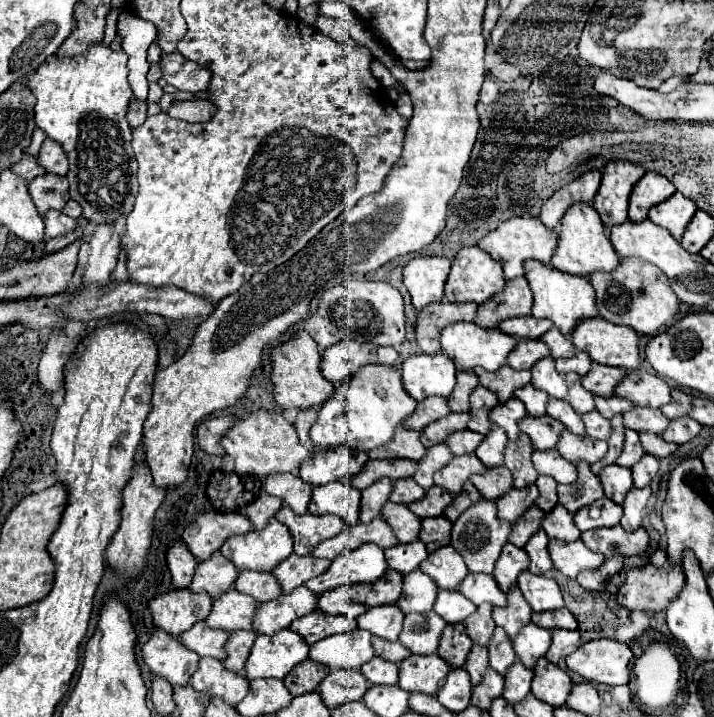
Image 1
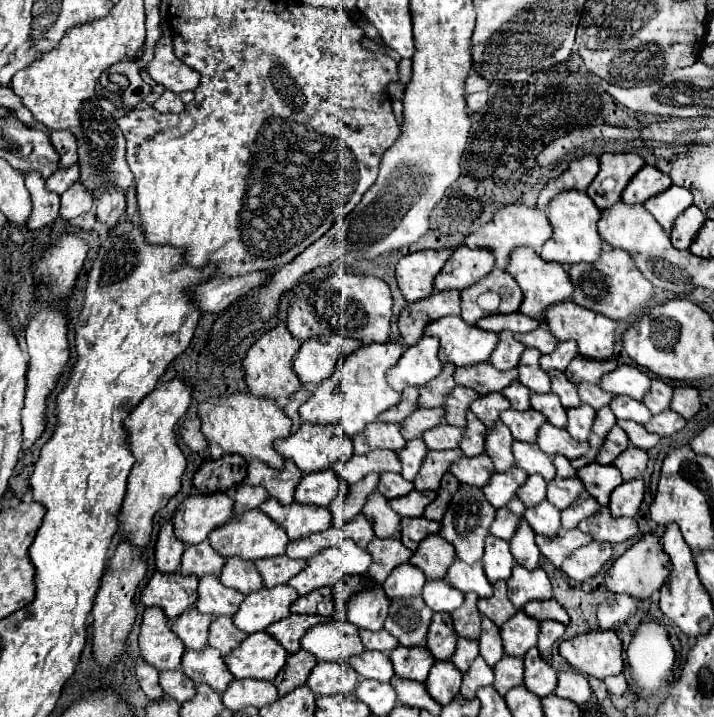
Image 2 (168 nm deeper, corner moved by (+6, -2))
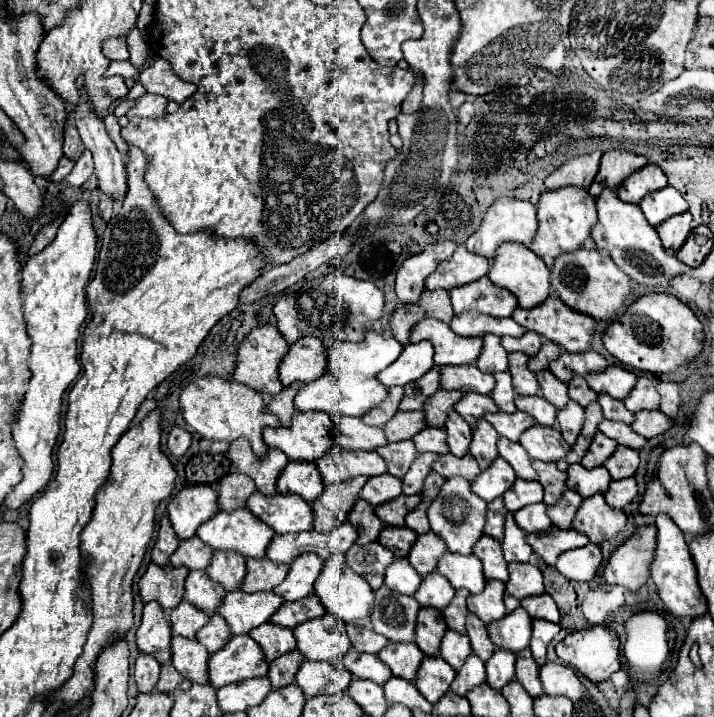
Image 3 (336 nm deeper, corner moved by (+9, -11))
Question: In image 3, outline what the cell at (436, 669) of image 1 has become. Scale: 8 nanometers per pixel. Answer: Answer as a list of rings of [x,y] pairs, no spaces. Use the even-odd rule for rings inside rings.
[[[389,642],[377,656],[391,668],[393,676],[413,682],[423,652],[417,648],[415,642]]]

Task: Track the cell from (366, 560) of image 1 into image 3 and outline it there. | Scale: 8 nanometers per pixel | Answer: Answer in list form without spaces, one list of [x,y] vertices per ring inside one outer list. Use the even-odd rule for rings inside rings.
[[[301,554],[289,564],[285,580],[273,588],[283,600],[301,600],[313,592],[313,582],[321,574],[323,560],[317,554]]]

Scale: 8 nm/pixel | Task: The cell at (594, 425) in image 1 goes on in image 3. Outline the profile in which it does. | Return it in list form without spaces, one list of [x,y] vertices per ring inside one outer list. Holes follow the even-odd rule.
[[[569,400],[569,404],[557,412],[557,422],[559,422],[561,434],[563,434],[563,438],[565,438],[565,442],[569,446],[575,444],[575,440],[577,440],[577,436],[581,432],[583,420],[585,420],[583,408],[573,400]]]

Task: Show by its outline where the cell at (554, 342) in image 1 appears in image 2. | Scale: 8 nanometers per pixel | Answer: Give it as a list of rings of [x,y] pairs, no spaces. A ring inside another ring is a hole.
[[[538,327],[536,331],[530,331],[530,333],[516,333],[516,339],[520,339],[520,343],[524,343],[526,347],[538,349],[544,355],[552,353],[558,345],[556,337],[546,327]]]

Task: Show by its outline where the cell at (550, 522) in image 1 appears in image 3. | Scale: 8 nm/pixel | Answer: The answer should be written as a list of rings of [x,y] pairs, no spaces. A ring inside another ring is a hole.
[[[543,502],[525,506],[515,512],[515,522],[525,532],[547,532],[551,528],[551,520],[545,510],[547,506]]]

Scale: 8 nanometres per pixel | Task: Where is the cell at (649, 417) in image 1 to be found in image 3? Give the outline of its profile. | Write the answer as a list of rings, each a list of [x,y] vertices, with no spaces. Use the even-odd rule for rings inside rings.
[[[599,394],[597,402],[603,408],[605,418],[609,420],[617,420],[617,422],[625,422],[625,424],[633,424],[633,412],[629,412],[621,400],[613,400],[609,394]]]

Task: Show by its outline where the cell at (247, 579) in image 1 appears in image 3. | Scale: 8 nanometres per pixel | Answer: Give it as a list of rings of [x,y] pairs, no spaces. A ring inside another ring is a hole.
[[[213,552],[213,558],[207,566],[211,580],[219,582],[227,592],[239,590],[245,576],[245,556],[237,552]]]

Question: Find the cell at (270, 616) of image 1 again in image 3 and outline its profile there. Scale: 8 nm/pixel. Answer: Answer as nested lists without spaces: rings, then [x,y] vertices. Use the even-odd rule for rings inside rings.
[[[233,590],[223,596],[217,614],[227,620],[231,634],[249,634],[253,628],[265,624],[281,604],[283,600],[273,592],[243,594],[241,590]]]

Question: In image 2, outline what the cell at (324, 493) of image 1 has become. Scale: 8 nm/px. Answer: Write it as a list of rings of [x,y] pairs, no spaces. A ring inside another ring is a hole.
[[[318,471],[316,475],[304,475],[296,487],[294,501],[300,505],[316,505],[316,507],[330,507],[332,501],[340,493],[340,481],[336,475],[328,471]]]

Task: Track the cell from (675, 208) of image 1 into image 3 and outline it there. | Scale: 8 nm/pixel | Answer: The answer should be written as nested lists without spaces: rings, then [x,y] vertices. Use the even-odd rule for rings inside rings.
[[[665,186],[665,188],[661,188],[661,192],[649,192],[639,202],[639,208],[643,210],[649,224],[657,226],[663,220],[667,220],[667,216],[687,212],[687,202],[673,186]]]

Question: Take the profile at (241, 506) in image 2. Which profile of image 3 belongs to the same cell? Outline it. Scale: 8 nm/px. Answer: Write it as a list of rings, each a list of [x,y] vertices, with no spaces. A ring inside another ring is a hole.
[[[229,472],[221,480],[215,482],[217,492],[217,502],[221,510],[231,512],[231,508],[243,508],[245,500],[257,490],[255,482],[241,474],[241,472]]]

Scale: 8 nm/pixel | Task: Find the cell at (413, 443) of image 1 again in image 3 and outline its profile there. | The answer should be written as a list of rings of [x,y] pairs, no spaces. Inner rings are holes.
[[[333,416],[335,442],[345,450],[375,450],[381,444],[387,444],[385,432],[381,428],[373,428],[363,424],[359,418],[349,416]]]

